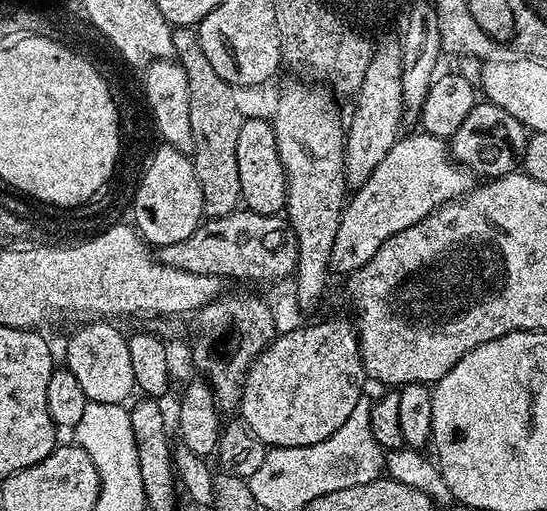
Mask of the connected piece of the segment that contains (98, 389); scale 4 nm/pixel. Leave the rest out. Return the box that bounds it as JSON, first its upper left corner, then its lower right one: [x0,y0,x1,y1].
[65,320,137,404]

